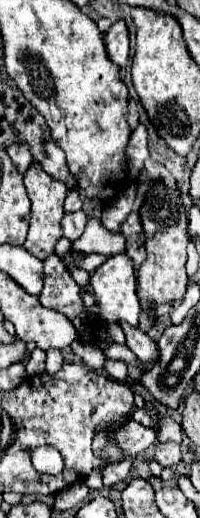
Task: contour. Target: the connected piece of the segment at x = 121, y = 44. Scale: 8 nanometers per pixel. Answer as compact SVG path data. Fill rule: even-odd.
M118 20L112 24L112 28L104 34L104 44L106 44L110 60L114 60L118 68L124 68L128 62L128 52L130 52L128 28L124 20Z

